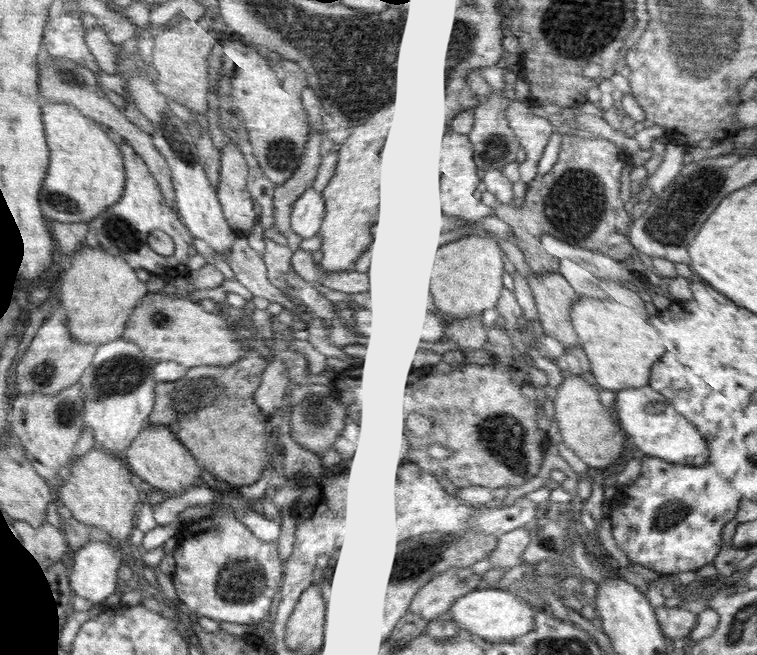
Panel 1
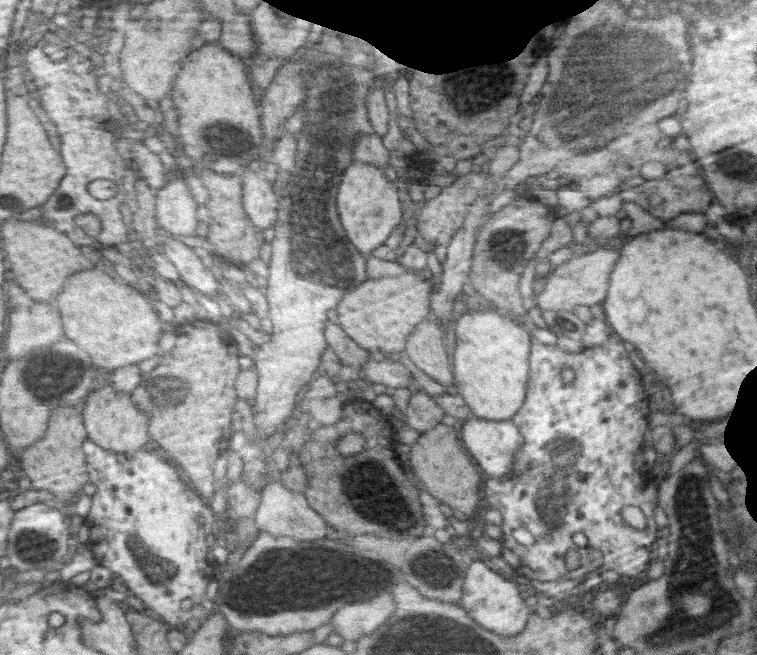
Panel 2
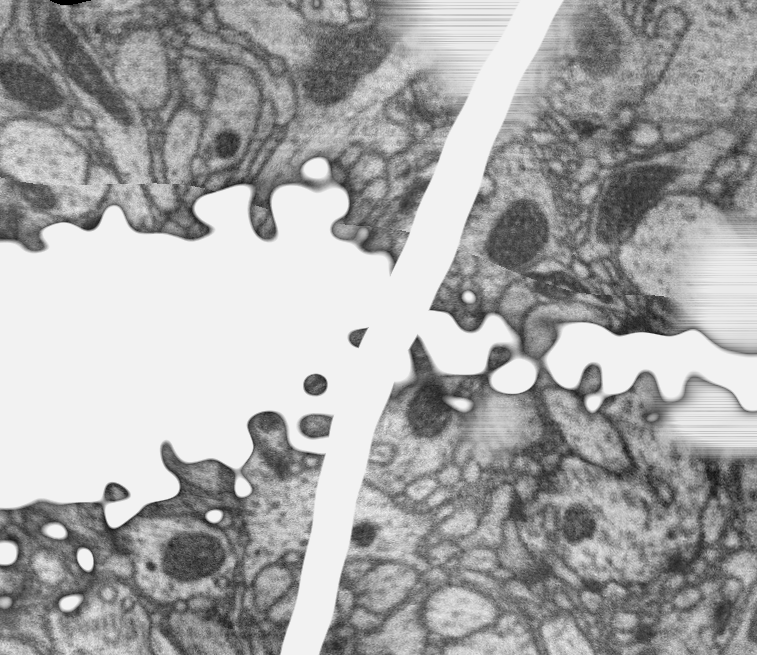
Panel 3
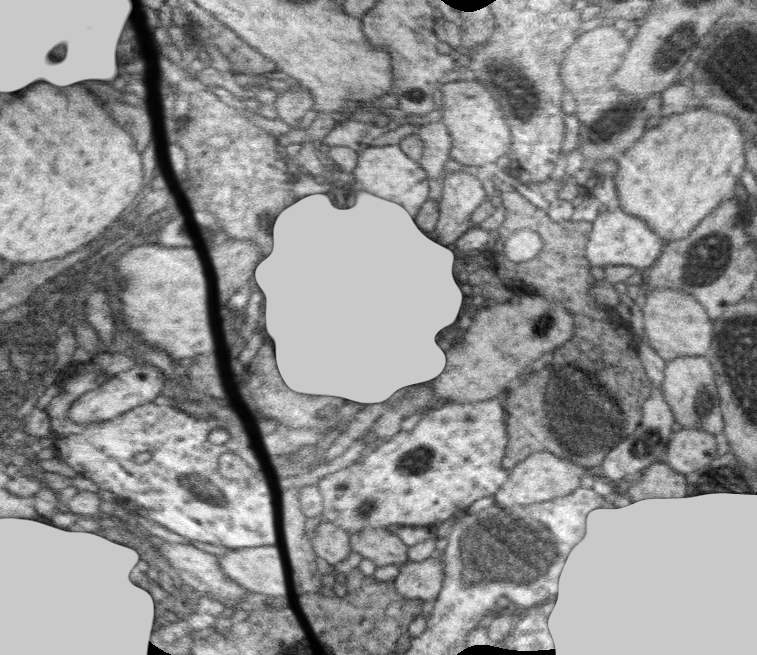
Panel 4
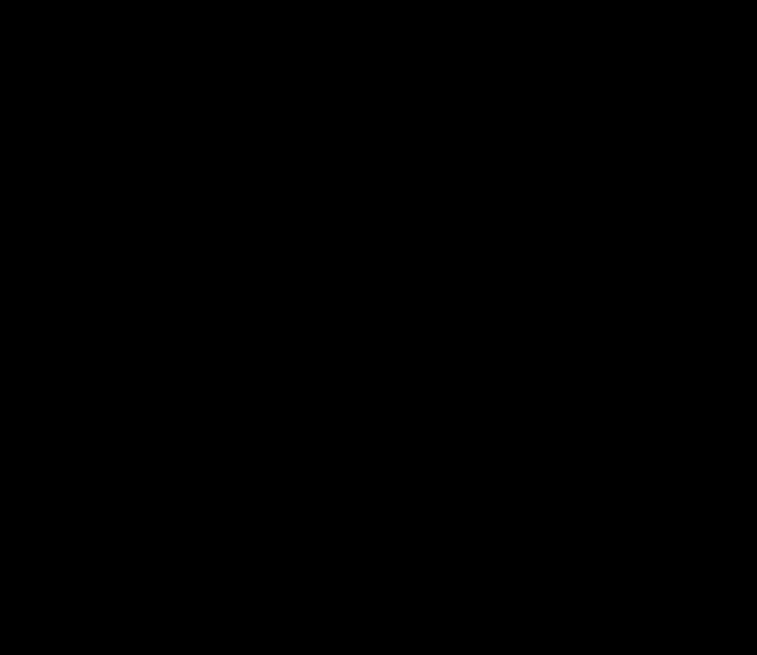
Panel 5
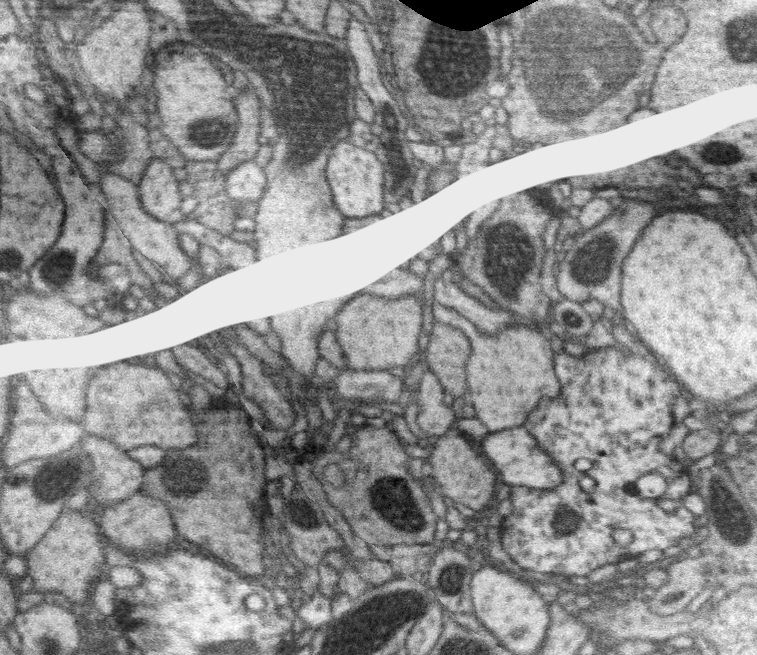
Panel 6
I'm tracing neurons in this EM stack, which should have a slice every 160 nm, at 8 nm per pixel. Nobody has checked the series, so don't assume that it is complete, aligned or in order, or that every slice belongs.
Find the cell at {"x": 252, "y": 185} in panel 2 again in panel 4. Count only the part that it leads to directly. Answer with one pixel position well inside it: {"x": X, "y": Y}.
{"x": 462, "y": 191}

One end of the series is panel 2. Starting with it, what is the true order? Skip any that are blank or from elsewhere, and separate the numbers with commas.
2, 6, 1, 3, 4

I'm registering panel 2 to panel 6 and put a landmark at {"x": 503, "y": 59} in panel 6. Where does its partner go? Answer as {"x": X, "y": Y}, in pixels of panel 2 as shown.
{"x": 540, "y": 76}

